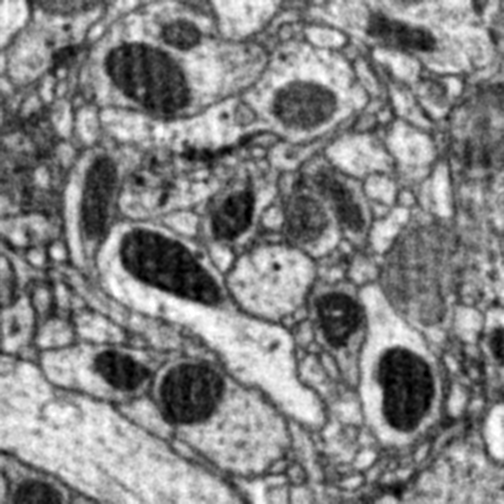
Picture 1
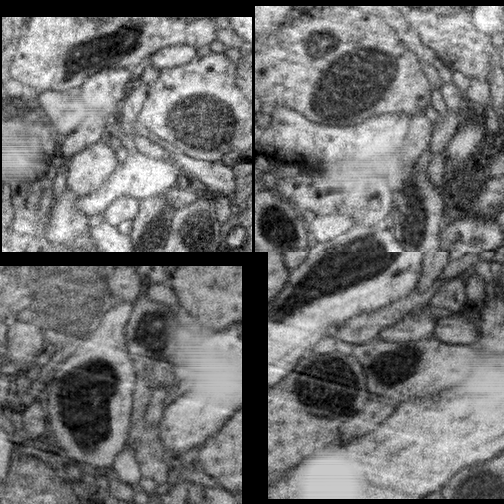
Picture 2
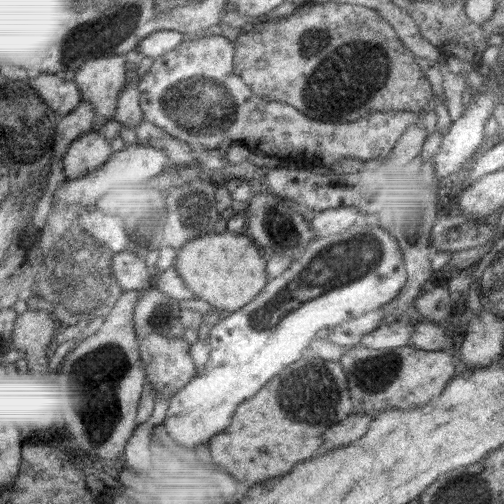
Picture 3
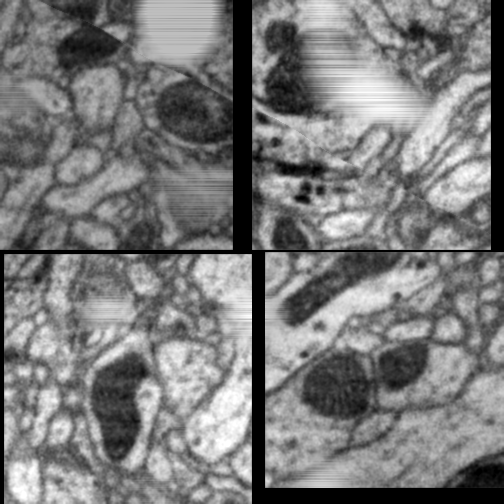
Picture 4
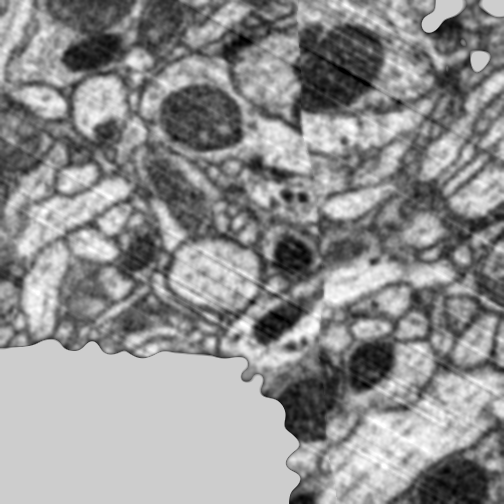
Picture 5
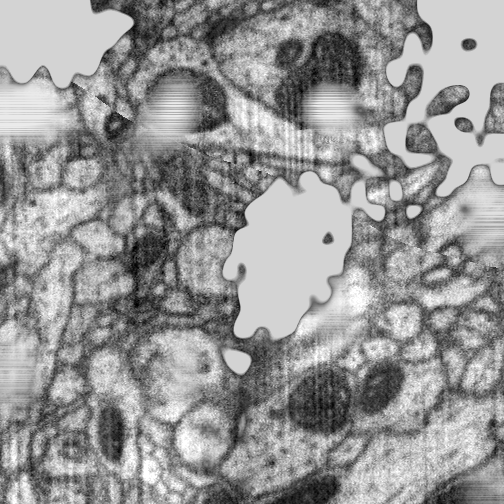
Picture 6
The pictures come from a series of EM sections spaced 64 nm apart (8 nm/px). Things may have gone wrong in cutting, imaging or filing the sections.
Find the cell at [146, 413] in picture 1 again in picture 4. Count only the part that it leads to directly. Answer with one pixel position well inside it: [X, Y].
[368, 430]

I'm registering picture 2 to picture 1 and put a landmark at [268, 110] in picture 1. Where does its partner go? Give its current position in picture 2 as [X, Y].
[237, 127]

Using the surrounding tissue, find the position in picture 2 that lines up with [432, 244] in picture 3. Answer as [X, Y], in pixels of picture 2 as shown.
[435, 250]

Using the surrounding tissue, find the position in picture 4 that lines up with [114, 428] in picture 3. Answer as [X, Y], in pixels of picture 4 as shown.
[134, 437]

